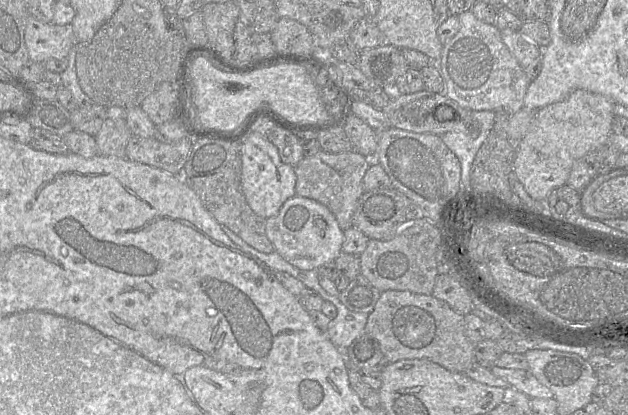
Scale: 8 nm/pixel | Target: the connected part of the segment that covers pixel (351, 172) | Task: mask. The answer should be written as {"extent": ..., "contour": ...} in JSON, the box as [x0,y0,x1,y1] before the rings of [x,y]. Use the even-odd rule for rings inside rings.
{"extent":[294,150,372,231],"contour":[[[320,150],[312,157],[304,157],[294,167],[296,174],[296,195],[318,201],[335,216],[342,231],[352,227],[352,216],[362,193],[363,177],[372,163],[358,152],[351,150],[342,153],[328,153]]]}

